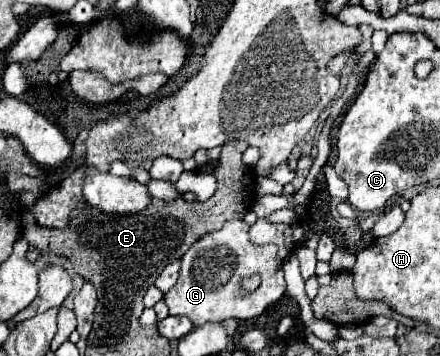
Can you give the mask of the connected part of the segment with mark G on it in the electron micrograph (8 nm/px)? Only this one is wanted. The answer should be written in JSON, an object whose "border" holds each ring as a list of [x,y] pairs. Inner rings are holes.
{"border":[[[227,220],[221,230],[207,232],[199,238],[181,258],[179,280],[163,296],[169,306],[169,314],[187,316],[195,326],[217,320],[227,322],[229,318],[249,320],[263,314],[263,310],[277,302],[285,294],[283,262],[277,258],[277,246],[253,244],[249,240],[249,224],[245,220]],[[261,274],[261,286],[247,296],[239,296],[237,288],[245,276]]]}

